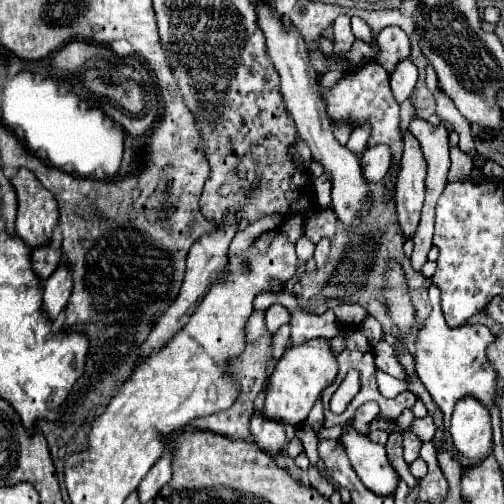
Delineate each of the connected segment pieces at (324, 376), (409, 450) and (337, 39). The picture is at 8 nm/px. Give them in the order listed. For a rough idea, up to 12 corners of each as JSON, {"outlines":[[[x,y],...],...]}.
{"outlines":[[[330,339],[288,347],[262,413],[302,425],[336,379]],[[411,432],[403,435],[407,464],[419,457],[423,442]],[[340,15],[334,21],[334,53],[344,57],[354,39],[350,17]]]}

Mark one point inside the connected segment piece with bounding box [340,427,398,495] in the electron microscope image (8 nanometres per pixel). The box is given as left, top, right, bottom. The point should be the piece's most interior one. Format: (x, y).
(369, 460)

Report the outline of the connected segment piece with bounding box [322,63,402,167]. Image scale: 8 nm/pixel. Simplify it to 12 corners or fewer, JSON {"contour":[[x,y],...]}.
{"contour":[[366,63],[322,91],[330,119],[370,121],[368,145],[402,159],[398,103],[386,71]]}

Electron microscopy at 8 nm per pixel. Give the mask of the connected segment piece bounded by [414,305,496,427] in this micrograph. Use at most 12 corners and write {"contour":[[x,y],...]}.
{"contour":[[432,307],[416,335],[418,379],[450,425],[454,403],[488,409],[496,371],[486,325],[448,327]]}

